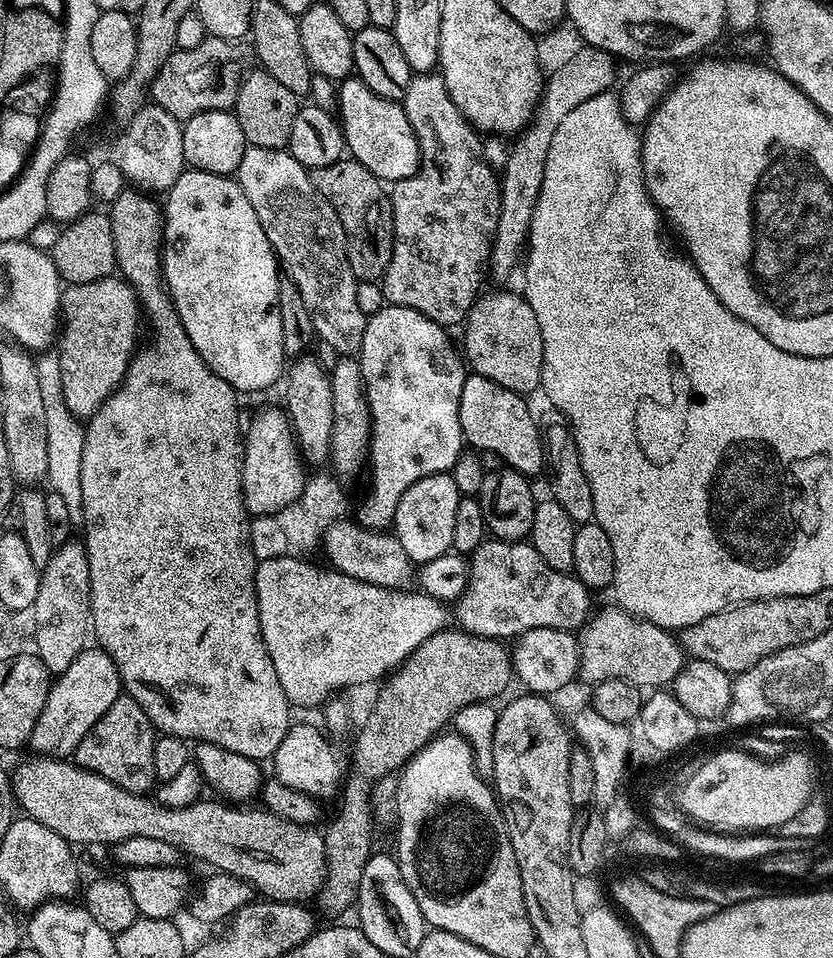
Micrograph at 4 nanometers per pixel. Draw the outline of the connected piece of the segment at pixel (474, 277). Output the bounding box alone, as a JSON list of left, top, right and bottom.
[382,74,500,326]

